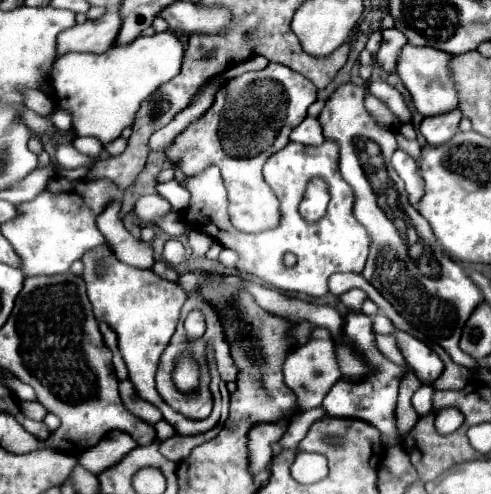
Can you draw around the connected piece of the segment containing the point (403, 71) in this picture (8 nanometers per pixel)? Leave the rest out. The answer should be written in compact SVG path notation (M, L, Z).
M406 44L398 56L396 74L400 76L404 88L410 92L414 108L422 116L434 116L456 108L456 90L452 84L452 76L448 74L448 60L450 60L448 52L436 50L432 46L412 46L412 44Z

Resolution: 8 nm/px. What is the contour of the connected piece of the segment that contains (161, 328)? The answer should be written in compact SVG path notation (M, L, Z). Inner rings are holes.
M102 244L98 248L92 248L88 254L82 256L82 262L86 266L84 270L84 282L88 286L88 298L94 308L94 316L98 322L106 322L116 334L118 334L118 346L122 350L122 356L126 360L130 380L138 392L140 398L154 404L164 420L168 420L174 430L182 436L192 436L206 432L216 426L220 420L220 392L218 392L218 380L210 380L210 392L214 398L214 406L208 418L204 420L190 420L178 412L174 412L156 392L154 376L158 368L158 360L162 352L166 350L176 324L180 316L180 308L186 300L186 292L176 282L168 282L160 276L156 276L152 270L138 270L124 262L120 262L108 244Z

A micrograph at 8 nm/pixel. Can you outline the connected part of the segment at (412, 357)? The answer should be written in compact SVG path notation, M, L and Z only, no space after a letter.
M400 330L396 332L396 338L400 352L404 354L408 366L418 376L418 380L422 384L432 384L444 370L444 362L438 358L438 354L408 332Z

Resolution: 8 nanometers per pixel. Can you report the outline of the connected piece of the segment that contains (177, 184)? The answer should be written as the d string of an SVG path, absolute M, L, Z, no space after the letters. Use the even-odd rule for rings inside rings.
M180 180L158 184L156 190L158 190L158 194L162 198L166 198L172 204L174 212L184 212L188 208L188 204L190 204L190 194L188 194L186 188L182 188Z

